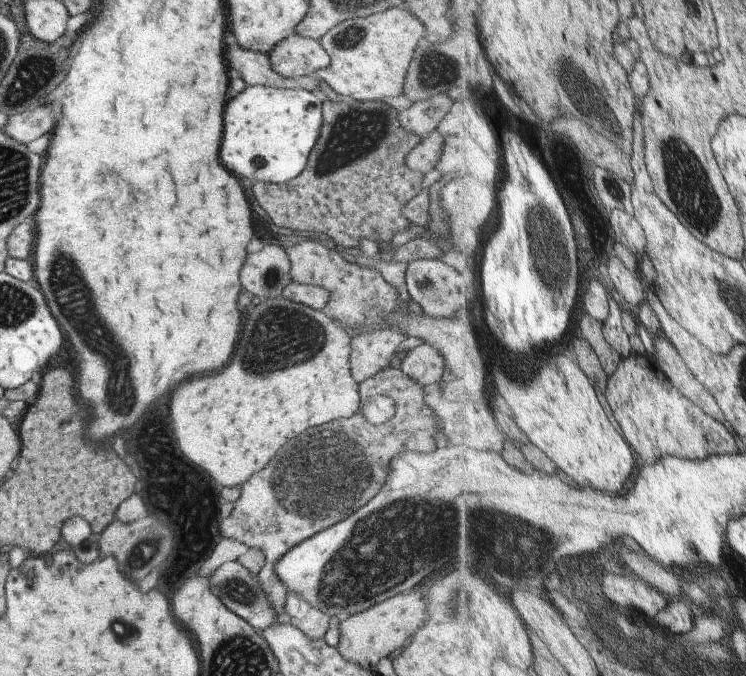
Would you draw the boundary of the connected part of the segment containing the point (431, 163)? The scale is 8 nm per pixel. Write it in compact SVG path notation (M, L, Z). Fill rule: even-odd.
M429 133L426 138L422 137L420 142L404 156L404 162L410 170L421 173L435 171L436 162L442 154L442 148L444 148L444 138L442 140L436 140L436 138L438 136Z

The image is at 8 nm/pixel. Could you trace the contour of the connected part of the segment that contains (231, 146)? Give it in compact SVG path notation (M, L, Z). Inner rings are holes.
M248 86L224 108L220 158L224 166L248 180L288 182L302 174L322 132L322 97L304 89Z

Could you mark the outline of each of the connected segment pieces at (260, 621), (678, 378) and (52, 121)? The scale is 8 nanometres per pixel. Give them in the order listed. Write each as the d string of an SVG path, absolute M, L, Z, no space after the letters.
M238 561L225 562L212 572L210 576L210 592L216 594L220 598L220 602L224 602L224 606L228 610L236 613L236 616L244 619L257 632L261 632L270 628L278 620L278 612L274 610L272 602L268 600L266 592L262 590L258 578L255 574L250 574L248 568L244 568Z
M659 333L655 336L654 342L656 360L673 382L673 386L679 388L682 393L694 400L716 420L720 422L728 420L726 412L720 406L714 393L692 372L672 340L665 334Z
M42 102L30 112L9 116L8 124L1 130L16 142L28 143L48 133L51 135L58 120L60 120L60 113L53 111L53 103Z

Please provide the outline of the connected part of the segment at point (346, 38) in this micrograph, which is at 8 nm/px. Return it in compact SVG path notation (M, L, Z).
M388 8L380 14L372 14L366 18L354 18L338 24L336 28L329 30L319 43L322 48L330 55L331 63L328 68L320 69L314 74L324 80L338 95L345 99L354 99L364 102L386 102L388 98L396 98L404 94L404 82L406 73L411 67L414 50L418 42L424 42L424 24L418 20L408 9Z

